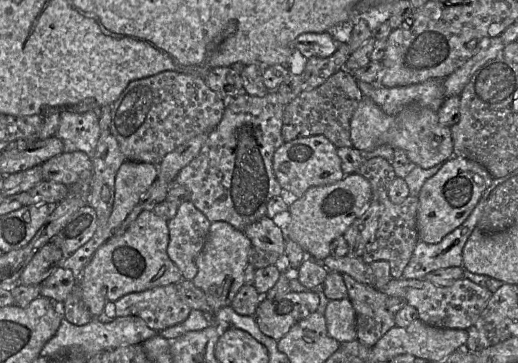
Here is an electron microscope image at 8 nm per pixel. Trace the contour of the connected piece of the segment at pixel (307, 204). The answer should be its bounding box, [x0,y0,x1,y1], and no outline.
[284,174,372,262]

